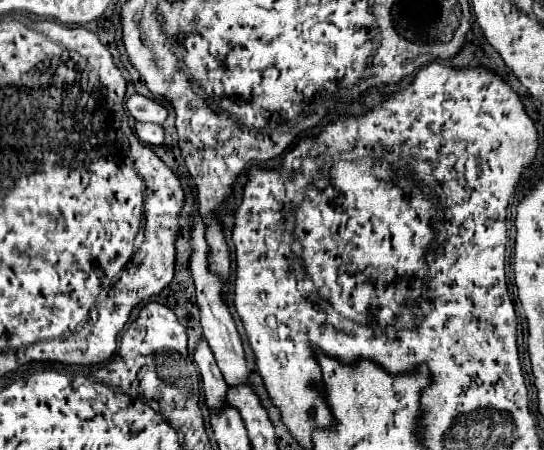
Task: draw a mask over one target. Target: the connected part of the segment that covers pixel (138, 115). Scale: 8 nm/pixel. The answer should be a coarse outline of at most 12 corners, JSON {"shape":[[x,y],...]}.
{"shape":[[137,93],[127,109],[141,123],[163,123],[167,109]]}

